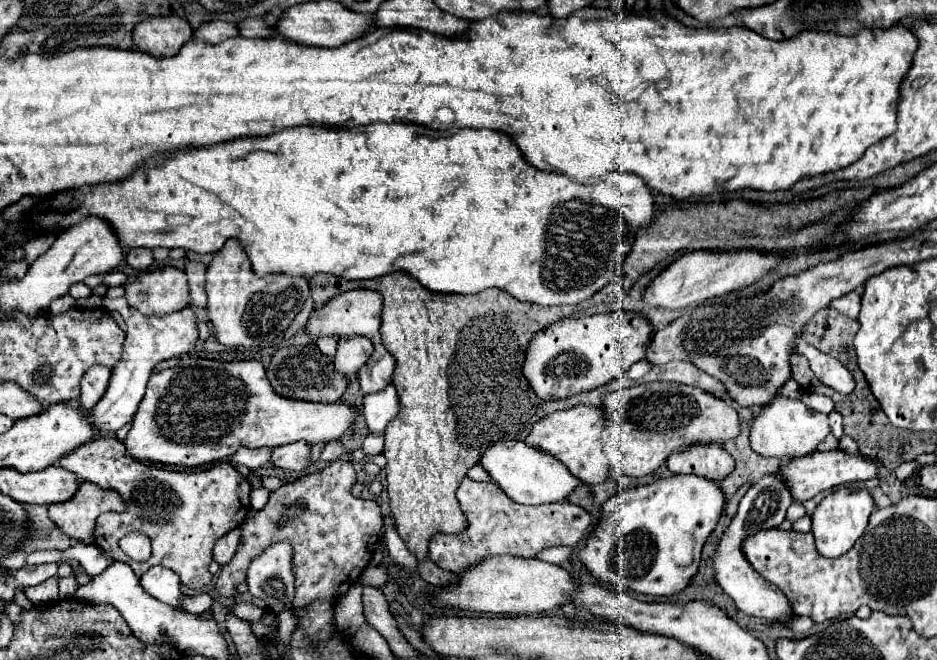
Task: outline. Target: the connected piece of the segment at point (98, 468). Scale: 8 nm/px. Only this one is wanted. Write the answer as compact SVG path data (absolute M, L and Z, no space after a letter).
M101 437L81 445L71 455L59 461L63 469L71 469L81 479L115 489L125 501L127 509L121 513L101 513L95 521L95 545L113 561L125 561L119 539L127 533L141 531L151 539L151 559L143 565L131 565L137 577L149 567L161 565L175 571L189 589L203 589L211 583L209 563L213 561L213 547L225 533L237 529L249 515L251 483L231 463L219 463L203 471L169 471L147 465L129 457L125 445L115 437Z

